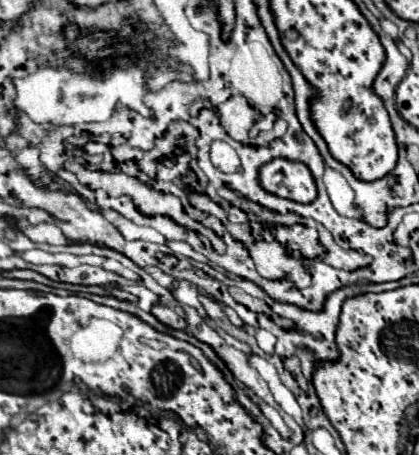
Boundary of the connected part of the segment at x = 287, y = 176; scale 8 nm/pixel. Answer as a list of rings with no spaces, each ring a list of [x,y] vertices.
[[[273,159],[259,169],[261,187],[277,197],[291,199],[297,203],[311,203],[317,197],[313,175],[303,163]]]

